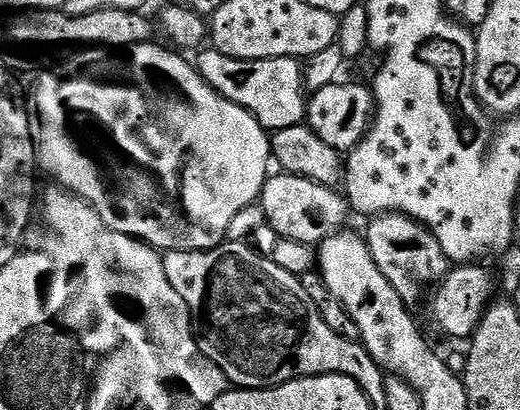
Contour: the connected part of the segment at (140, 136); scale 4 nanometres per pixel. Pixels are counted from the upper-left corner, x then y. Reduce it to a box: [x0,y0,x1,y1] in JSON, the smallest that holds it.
[33,42,273,253]

